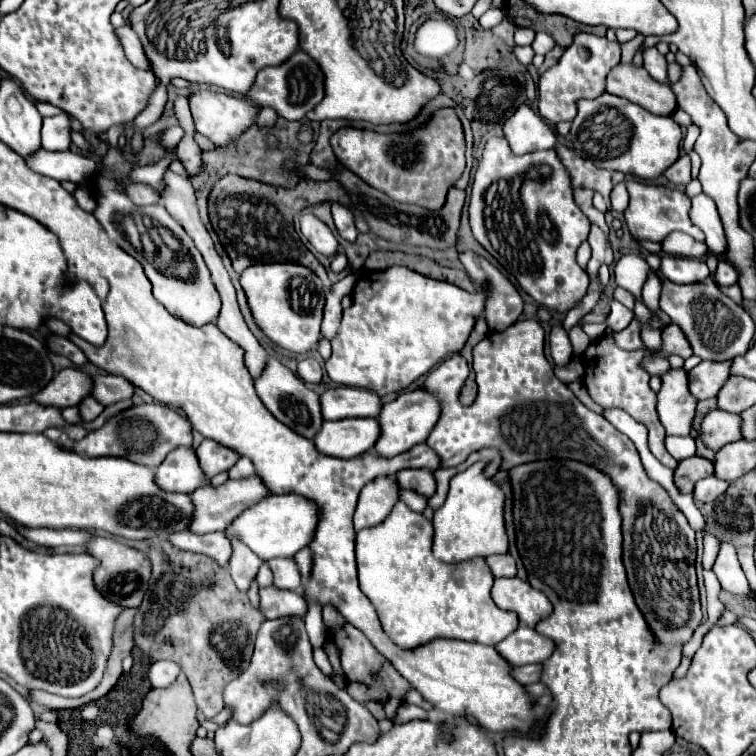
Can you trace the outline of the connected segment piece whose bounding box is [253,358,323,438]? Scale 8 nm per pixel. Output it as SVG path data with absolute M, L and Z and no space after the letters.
M269 358L263 372L253 378L253 386L257 390L257 396L265 404L265 408L283 424L287 424L291 430L301 434L303 438L313 438L313 432L321 428L321 408L319 408L319 394L309 390L305 382L293 374L287 366L283 366L277 358Z

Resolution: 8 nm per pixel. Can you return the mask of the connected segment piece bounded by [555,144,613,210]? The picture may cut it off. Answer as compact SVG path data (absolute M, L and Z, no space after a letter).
M555 146L555 152L559 156L559 160L565 164L565 168L569 170L571 176L571 184L573 188L589 188L589 190L597 190L606 201L608 210L611 210L610 194L613 184L611 184L611 172L597 168L593 164L593 160L585 160L571 148L567 146Z

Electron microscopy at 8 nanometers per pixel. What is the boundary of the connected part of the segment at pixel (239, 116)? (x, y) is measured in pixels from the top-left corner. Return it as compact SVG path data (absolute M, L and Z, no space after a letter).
M297 50L287 62L273 68L263 68L257 72L253 86L243 96L233 96L217 90L195 90L189 96L189 106L195 118L195 130L207 136L215 146L231 146L235 144L255 122L263 108L273 108L277 116L287 122L299 122L305 118L309 110L313 110L323 100L323 76L317 64L305 56L305 52Z

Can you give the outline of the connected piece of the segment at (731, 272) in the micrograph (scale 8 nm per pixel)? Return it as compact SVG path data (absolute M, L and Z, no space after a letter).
M721 260L719 266L717 266L717 282L719 282L719 284L725 284L725 286L737 282L737 272L735 272L735 268L733 268L731 264L725 264L725 260Z

